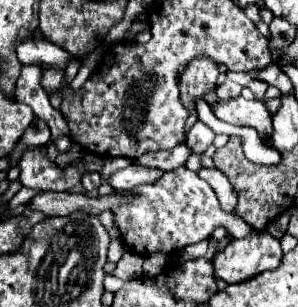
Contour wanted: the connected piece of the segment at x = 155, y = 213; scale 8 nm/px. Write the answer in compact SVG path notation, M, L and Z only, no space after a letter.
M179 167L175 171L165 173L161 179L157 179L157 183L147 183L145 187L133 187L129 191L123 191L125 195L133 195L131 203L123 203L121 207L113 207L113 215L115 215L115 225L119 227L121 233L121 241L127 245L129 251L137 253L137 255L151 255L151 253L175 253L181 251L187 245L199 243L203 239L209 239L211 233L215 231L215 227L219 225L227 225L227 231L233 233L233 237L249 237L251 235L251 227L247 223L243 223L237 215L233 213L225 213L213 193L213 189L201 179L197 177L197 173Z

